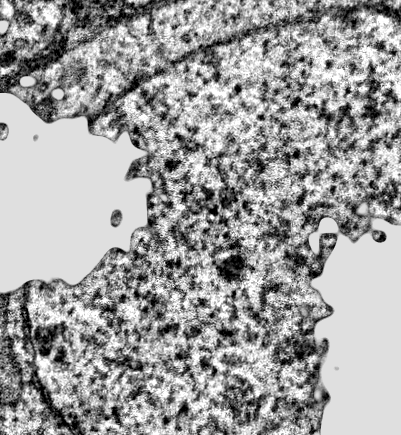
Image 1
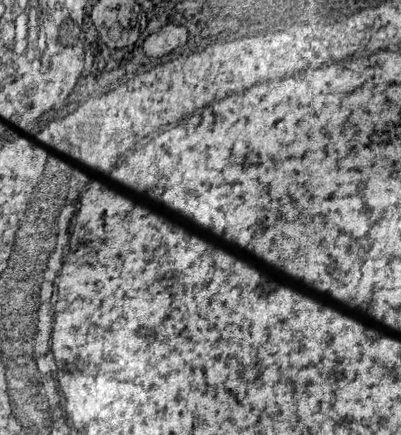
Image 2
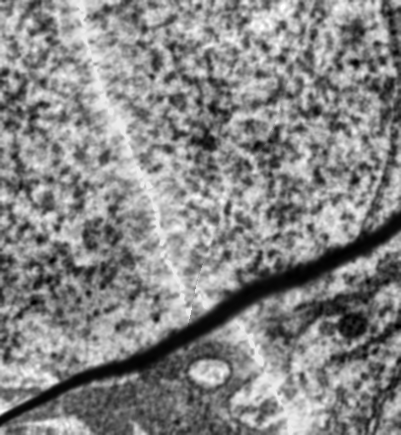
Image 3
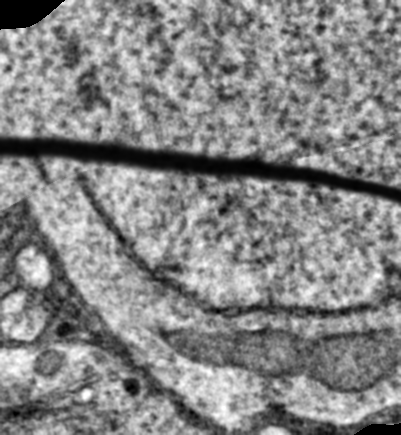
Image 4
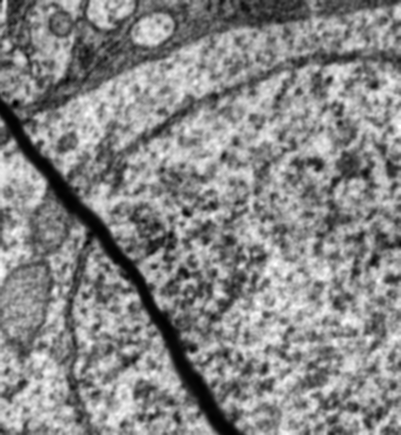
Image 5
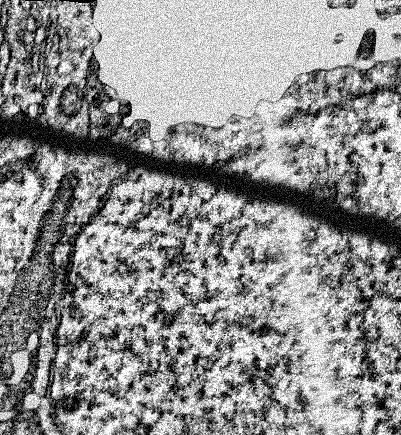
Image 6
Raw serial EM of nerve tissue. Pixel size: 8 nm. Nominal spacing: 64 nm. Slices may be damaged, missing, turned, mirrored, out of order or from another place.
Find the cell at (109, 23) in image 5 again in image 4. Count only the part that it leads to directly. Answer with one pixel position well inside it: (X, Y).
(21, 316)

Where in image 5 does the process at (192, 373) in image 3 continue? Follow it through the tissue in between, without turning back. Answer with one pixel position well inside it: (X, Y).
(153, 30)

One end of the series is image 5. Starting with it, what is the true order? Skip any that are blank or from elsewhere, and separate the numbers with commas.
5, 4, 1, 2, 6, 3

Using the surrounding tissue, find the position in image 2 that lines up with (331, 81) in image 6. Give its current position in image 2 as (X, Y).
(331, 40)

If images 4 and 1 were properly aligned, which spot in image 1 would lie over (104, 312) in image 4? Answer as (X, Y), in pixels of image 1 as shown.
(84, 47)

